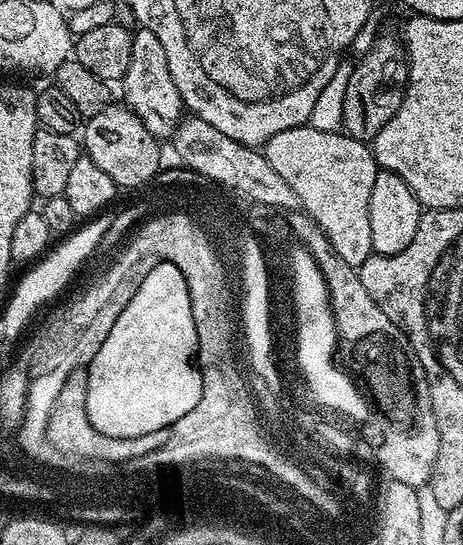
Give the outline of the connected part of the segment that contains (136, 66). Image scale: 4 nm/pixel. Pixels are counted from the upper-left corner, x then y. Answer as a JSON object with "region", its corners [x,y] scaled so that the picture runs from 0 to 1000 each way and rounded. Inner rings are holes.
{"region":[[[305,50],[285,59],[281,121],[268,138],[263,160],[268,160],[266,189],[285,200],[285,207],[315,231],[324,248],[339,253],[363,253],[374,248],[402,200],[384,172],[384,158],[376,158],[376,143],[367,143],[359,92],[350,86],[350,77],[341,77],[341,62]]]}

